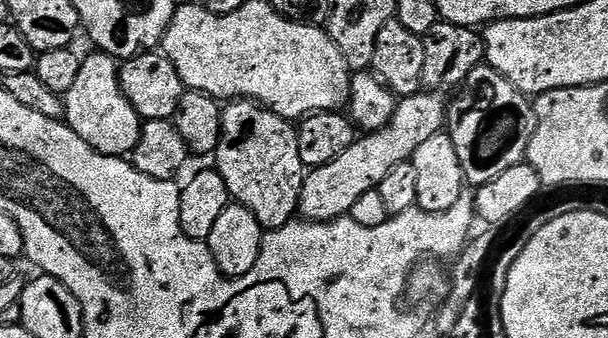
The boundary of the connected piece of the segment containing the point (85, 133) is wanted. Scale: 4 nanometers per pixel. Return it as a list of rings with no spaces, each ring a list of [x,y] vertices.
[[[94,50],[91,53],[90,57],[82,60],[80,74],[76,74],[76,83],[72,85],[72,90],[64,93],[65,123],[100,154],[129,157],[136,142],[140,142],[144,121],[132,102],[124,98],[118,81],[119,61],[107,52]]]

